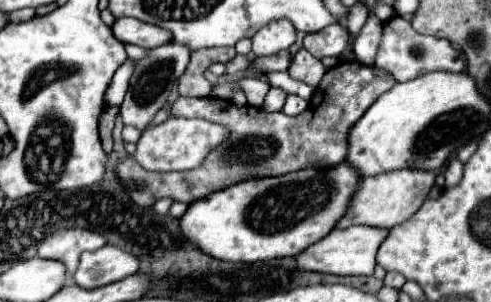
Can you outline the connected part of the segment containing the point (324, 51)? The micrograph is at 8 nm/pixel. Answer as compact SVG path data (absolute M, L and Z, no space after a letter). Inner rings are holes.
M331 24L319 32L305 34L303 48L307 48L315 58L341 56L349 44L349 32L343 24Z

